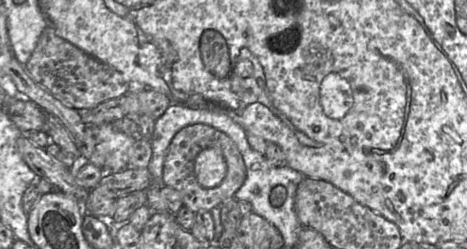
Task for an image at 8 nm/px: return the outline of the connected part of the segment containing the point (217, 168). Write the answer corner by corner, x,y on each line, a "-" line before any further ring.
218,148
202,150
194,162
194,172
198,183
205,188
218,186
226,176
227,165

